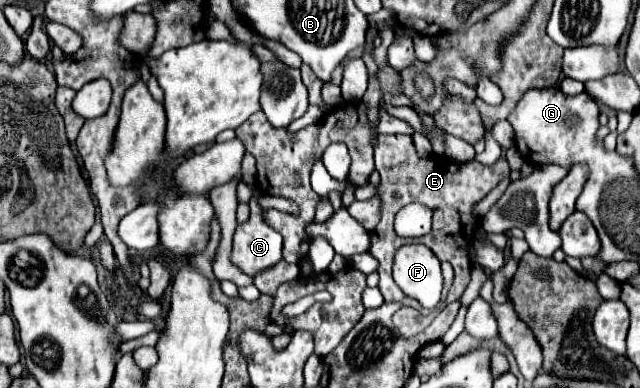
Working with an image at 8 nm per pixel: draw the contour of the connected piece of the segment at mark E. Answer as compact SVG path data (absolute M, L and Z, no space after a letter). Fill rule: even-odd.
M379 135L377 145L375 145L375 167L381 175L381 185L377 195L381 197L383 203L383 215L375 231L371 231L371 247L369 253L379 261L379 289L389 301L389 271L393 263L393 255L401 245L407 243L423 243L427 245L439 261L449 261L455 271L453 287L447 295L447 303L457 301L465 287L469 285L469 275L471 275L471 259L467 257L469 243L473 241L475 229L477 229L477 217L471 215L471 209L475 203L479 203L491 189L499 185L503 177L509 175L509 163L505 157L501 157L495 165L487 167L477 161L461 163L459 167L449 163L447 159L437 161L435 157L429 159L419 159L413 139L409 135ZM409 203L421 203L429 209L433 209L433 229L423 235L423 237L399 237L393 231L393 219L397 211Z

